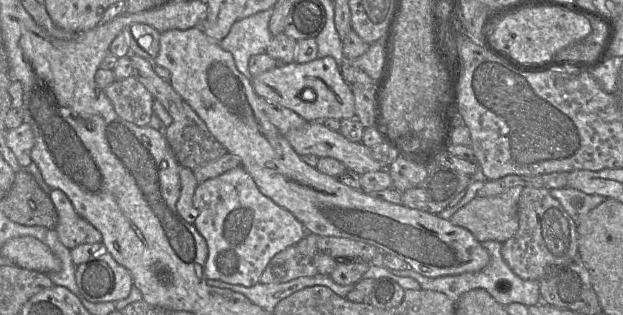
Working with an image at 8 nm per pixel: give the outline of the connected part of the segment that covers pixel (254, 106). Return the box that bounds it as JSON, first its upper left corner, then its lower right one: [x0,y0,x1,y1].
[153,27,489,278]

